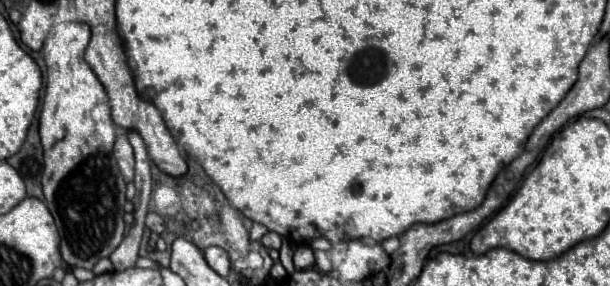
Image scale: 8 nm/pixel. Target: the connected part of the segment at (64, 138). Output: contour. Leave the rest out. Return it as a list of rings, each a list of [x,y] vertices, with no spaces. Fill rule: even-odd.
[[[56,24],[48,34],[42,56],[48,66],[46,94],[40,112],[40,140],[44,148],[44,174],[42,192],[46,206],[54,216],[60,232],[60,254],[70,268],[92,270],[100,258],[108,258],[124,236],[124,204],[126,182],[112,156],[116,140],[116,128],[110,118],[110,104],[104,86],[96,78],[94,70],[84,62],[84,52],[90,42],[90,28],[86,24]]]

